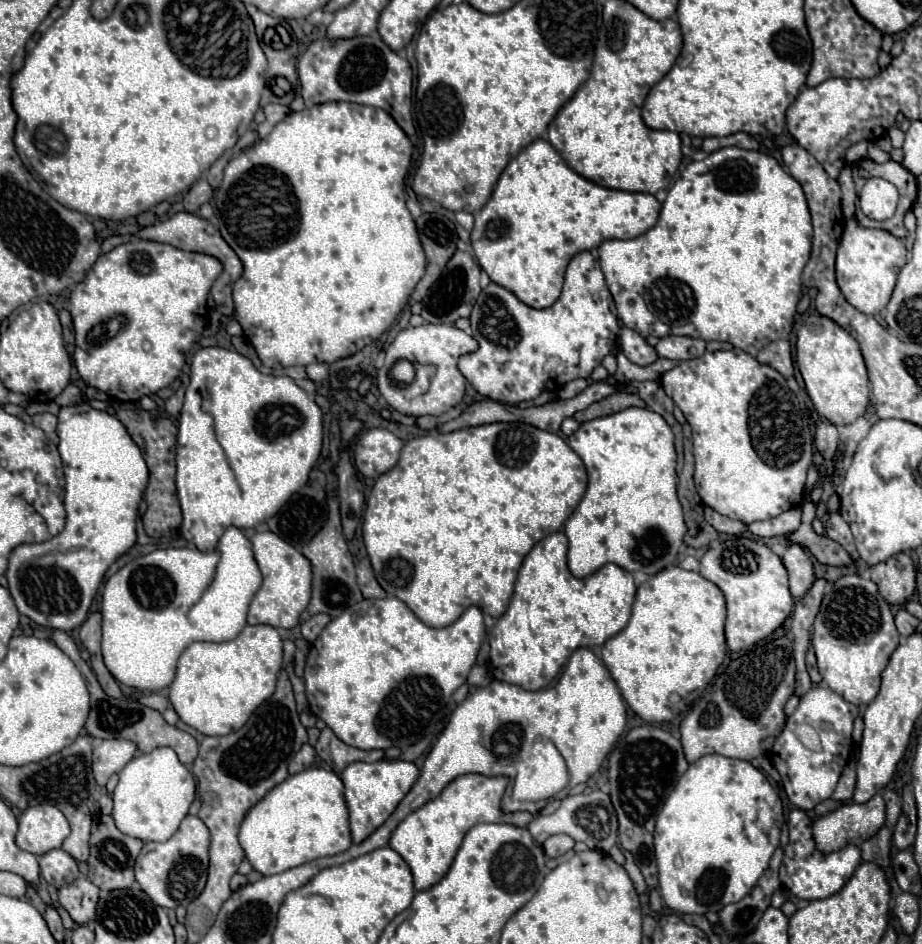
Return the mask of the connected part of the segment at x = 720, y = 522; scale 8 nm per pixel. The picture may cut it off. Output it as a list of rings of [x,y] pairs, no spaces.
[[[709,506],[703,508],[703,516],[705,516],[705,520],[707,520],[717,532],[725,532],[725,534],[741,534],[741,532],[747,530],[747,526],[745,526],[743,522],[731,520],[731,518],[727,518],[727,516],[715,512],[715,510],[709,508]]]

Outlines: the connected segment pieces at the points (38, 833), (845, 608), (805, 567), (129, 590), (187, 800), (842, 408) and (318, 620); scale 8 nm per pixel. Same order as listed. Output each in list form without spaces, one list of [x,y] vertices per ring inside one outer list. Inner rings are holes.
[[[49,804],[27,808],[19,816],[17,846],[35,856],[41,856],[53,848],[61,848],[71,828],[61,810]]]
[[[857,574],[835,580],[825,596],[813,624],[811,644],[815,648],[817,668],[825,684],[851,704],[869,704],[877,696],[881,670],[889,654],[899,646],[899,634],[893,626],[893,614],[873,580]]]
[[[789,546],[783,554],[783,564],[789,572],[789,588],[795,598],[805,596],[805,592],[813,586],[815,574],[813,574],[813,562],[809,554],[801,546]]]
[[[231,526],[221,536],[217,550],[219,564],[217,552],[203,554],[189,548],[153,550],[107,578],[100,605],[101,652],[107,670],[117,682],[137,690],[163,690],[173,682],[177,658],[189,644],[197,640],[227,642],[245,628],[249,602],[261,586],[261,572],[257,570],[251,542],[239,528]]]
[[[161,746],[149,754],[139,754],[127,762],[119,774],[119,784],[113,790],[113,818],[115,826],[143,842],[165,842],[187,816],[195,800],[195,778],[179,762],[173,748]]]
[[[813,314],[797,334],[797,366],[815,410],[835,426],[855,422],[869,406],[869,378],[859,342],[831,318]]]
[[[315,614],[315,616],[311,616],[309,620],[305,620],[305,622],[301,624],[301,634],[303,634],[303,638],[309,640],[309,642],[313,642],[313,640],[321,634],[321,630],[329,624],[329,620],[331,620],[329,614]]]

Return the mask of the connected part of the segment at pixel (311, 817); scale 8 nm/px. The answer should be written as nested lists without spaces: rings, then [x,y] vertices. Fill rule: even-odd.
[[[309,768],[289,776],[247,812],[239,842],[251,866],[265,876],[345,852],[351,846],[351,832],[341,778],[323,768]]]

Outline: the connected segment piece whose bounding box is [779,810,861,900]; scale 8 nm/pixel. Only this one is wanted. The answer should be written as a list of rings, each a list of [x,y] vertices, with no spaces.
[[[793,810],[789,816],[789,844],[785,848],[783,864],[779,868],[779,878],[783,886],[797,898],[819,900],[837,894],[841,886],[851,878],[855,868],[861,864],[861,850],[855,844],[849,844],[833,854],[821,854],[813,846],[811,838],[811,820],[803,810]]]

